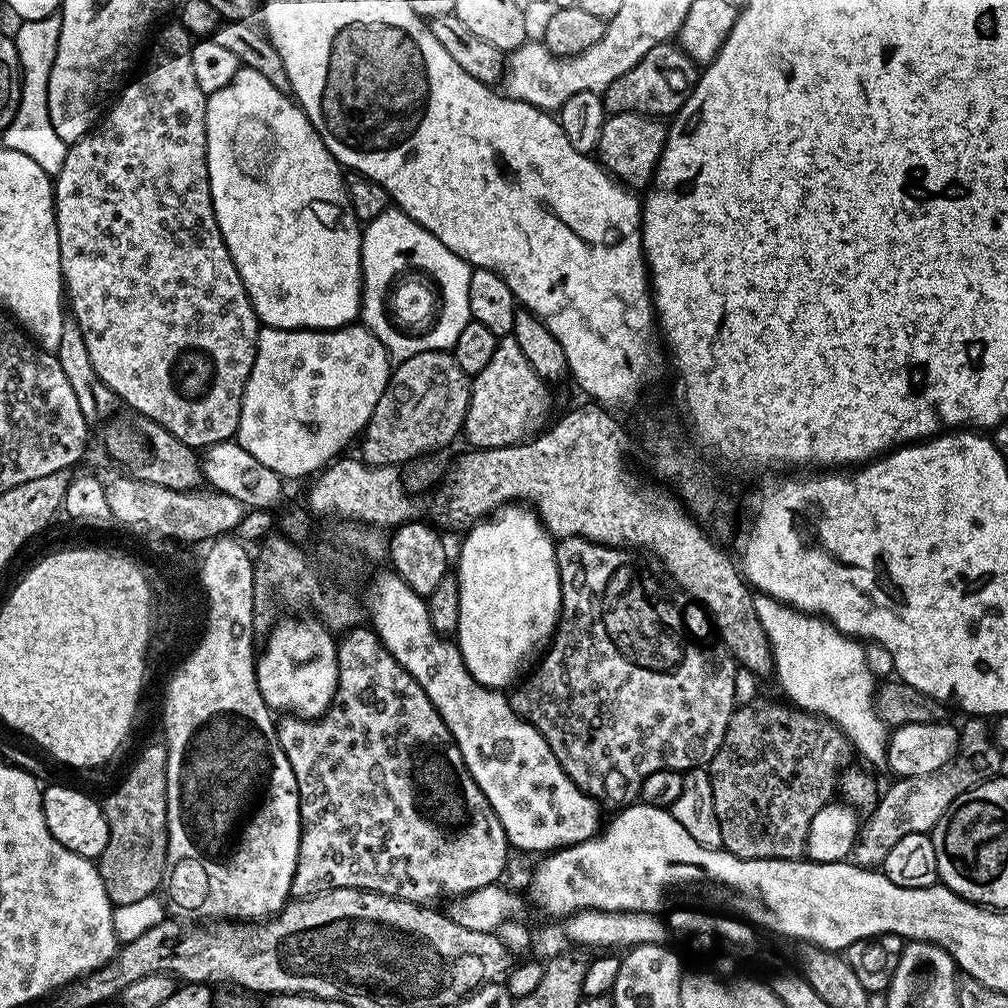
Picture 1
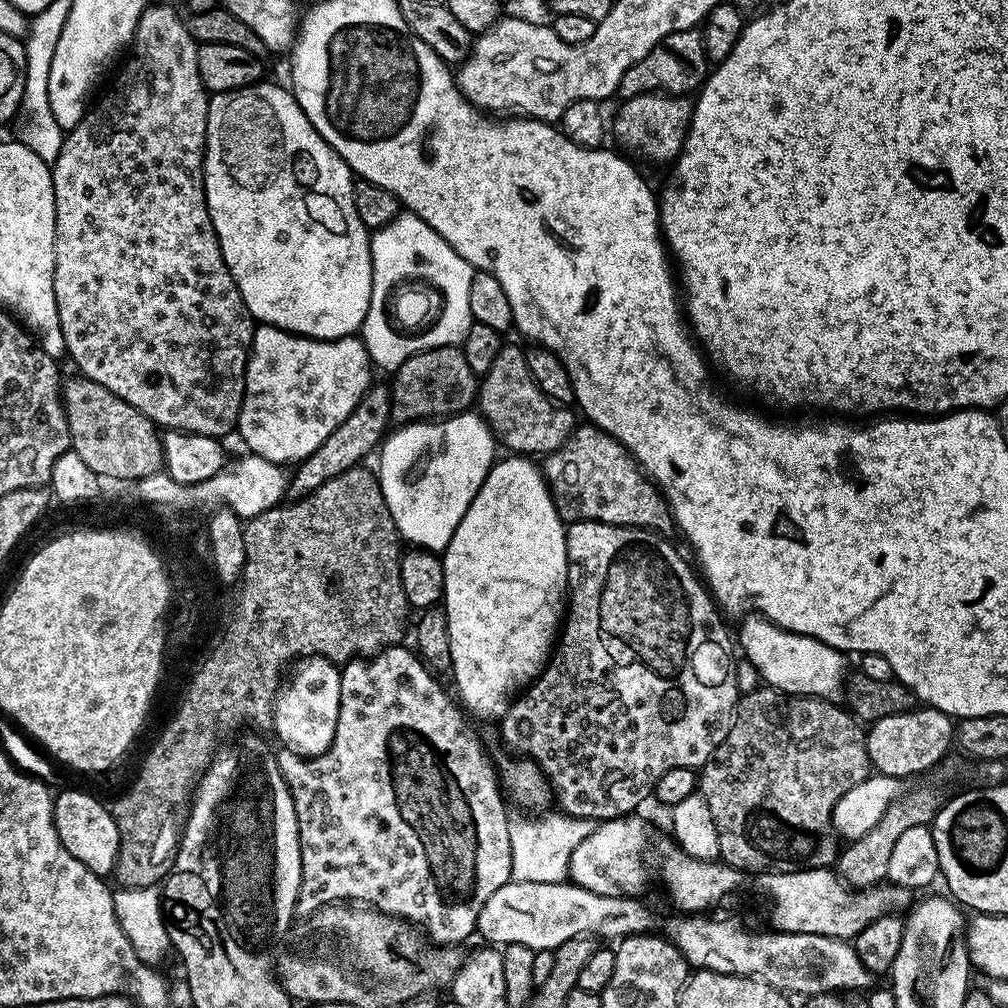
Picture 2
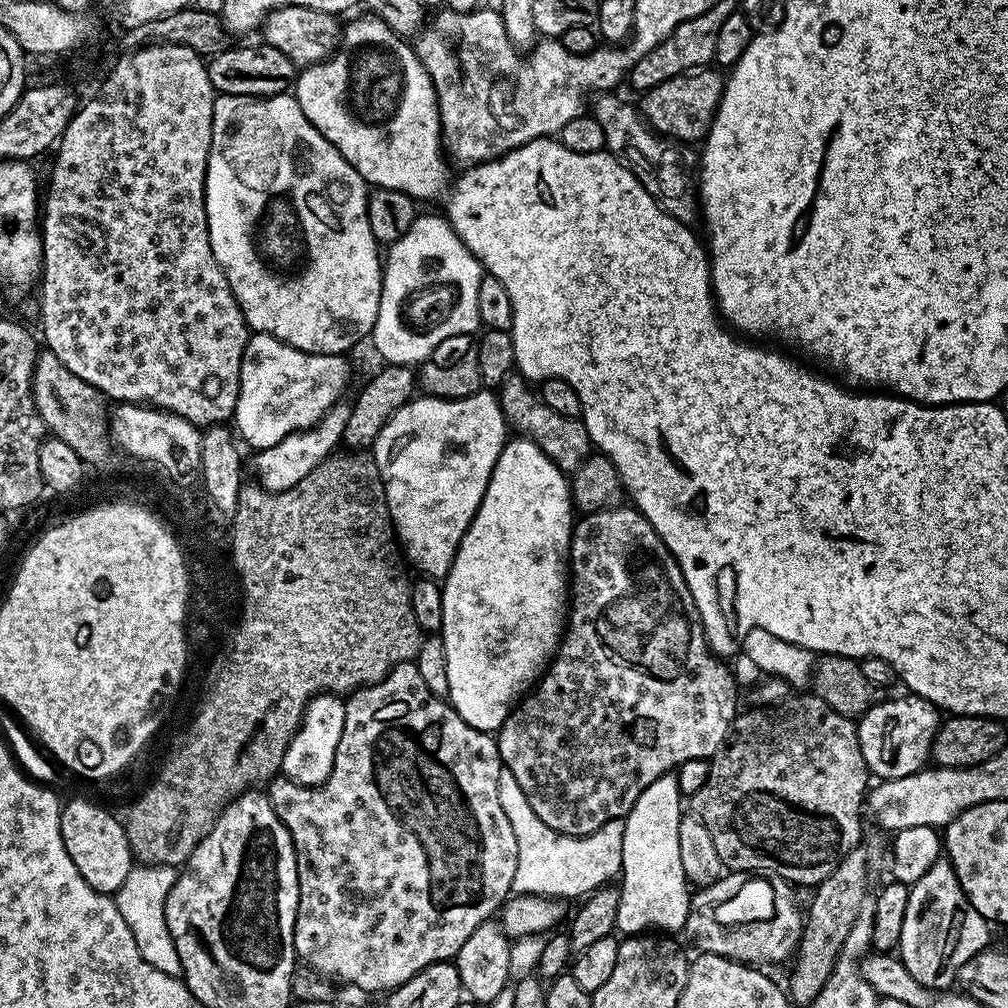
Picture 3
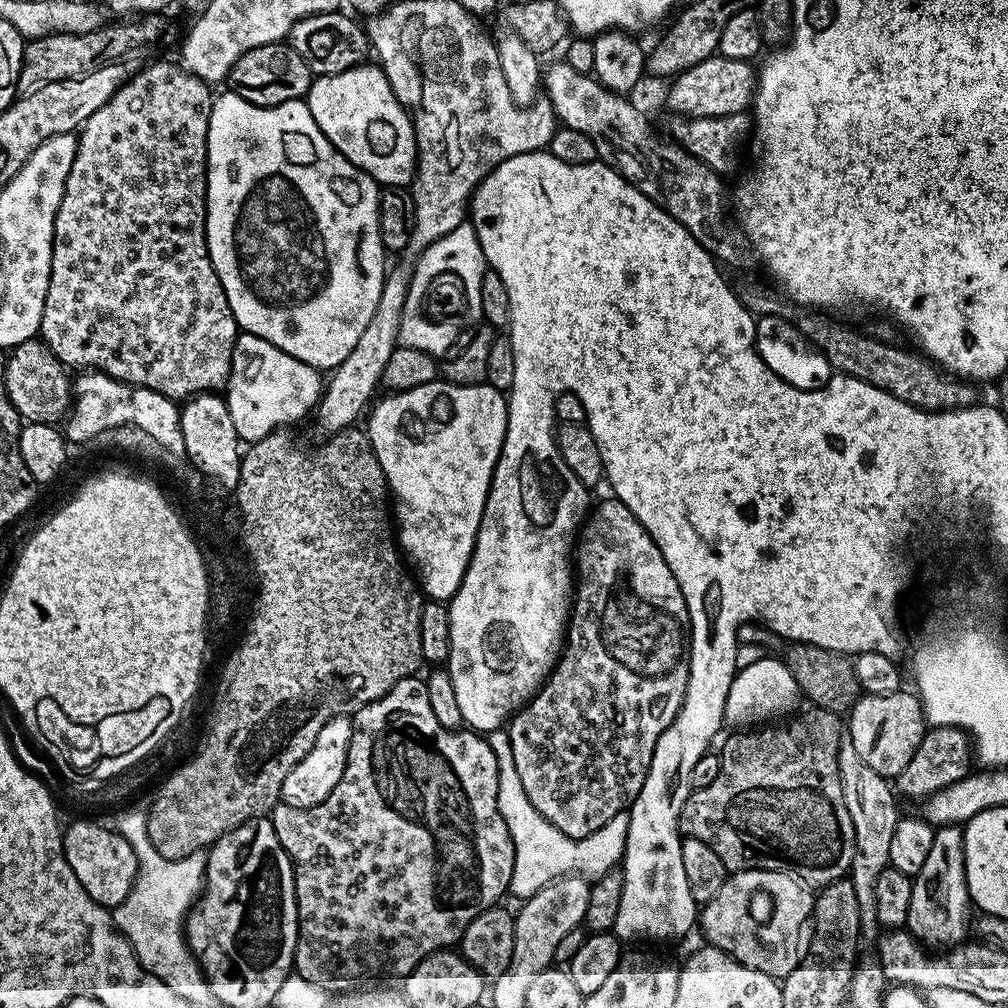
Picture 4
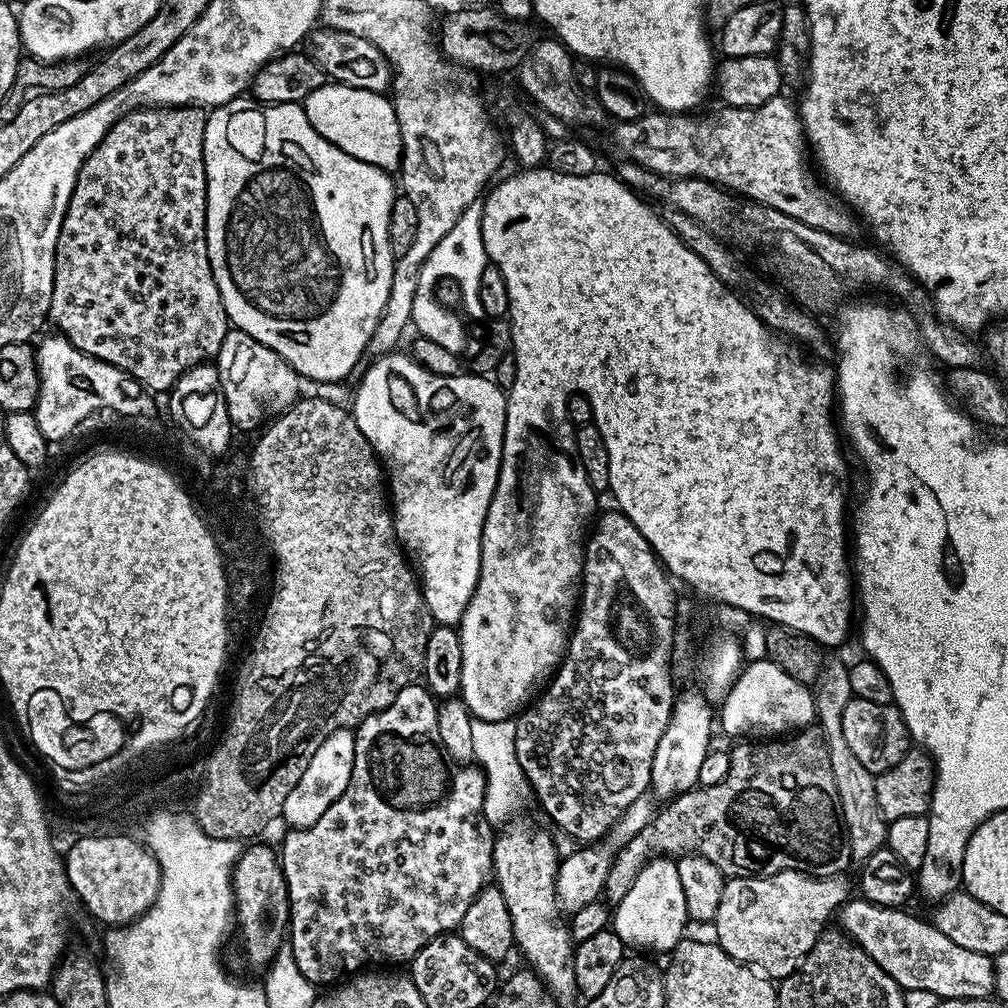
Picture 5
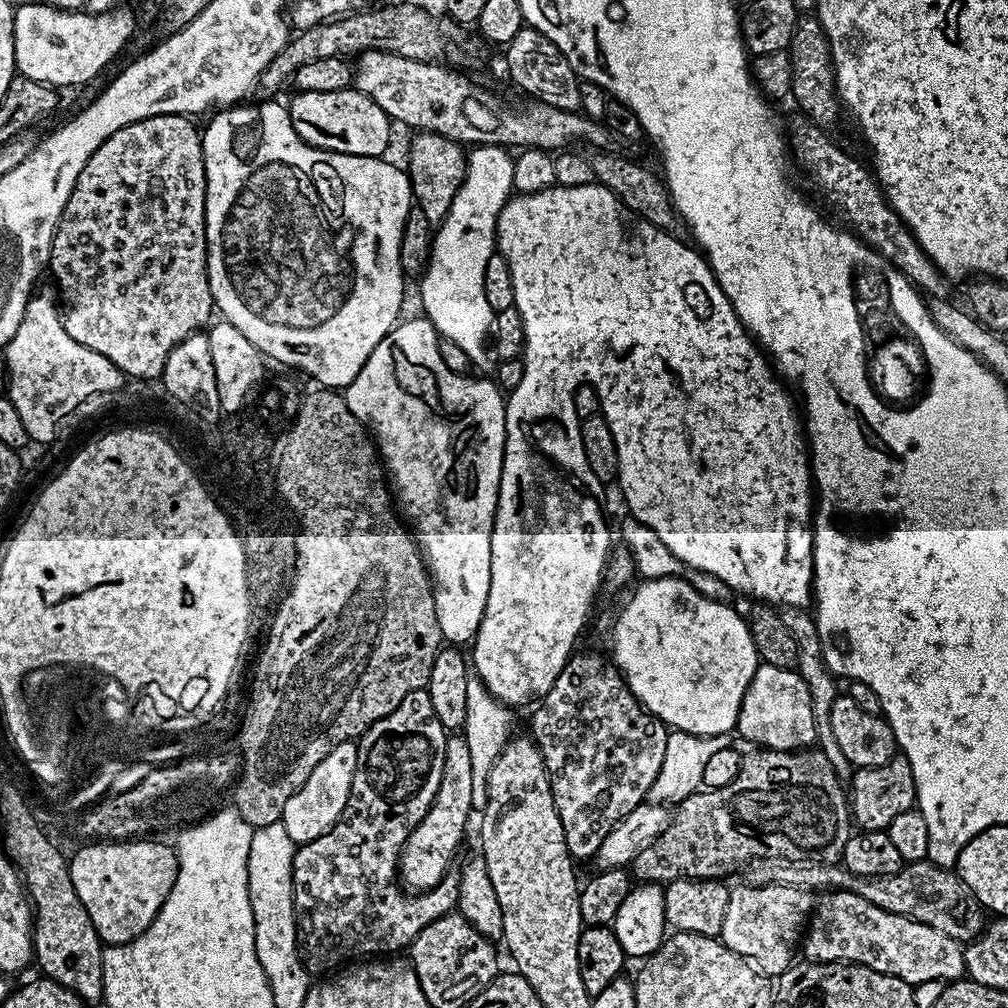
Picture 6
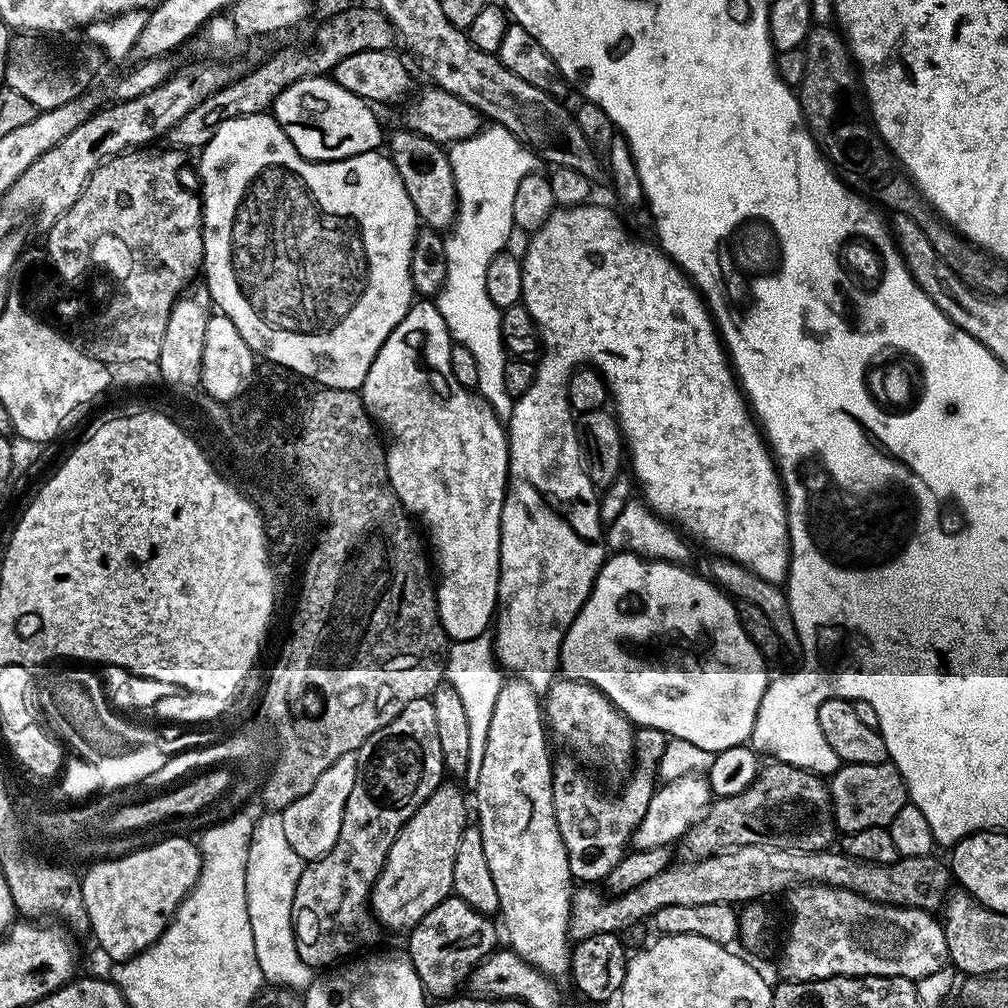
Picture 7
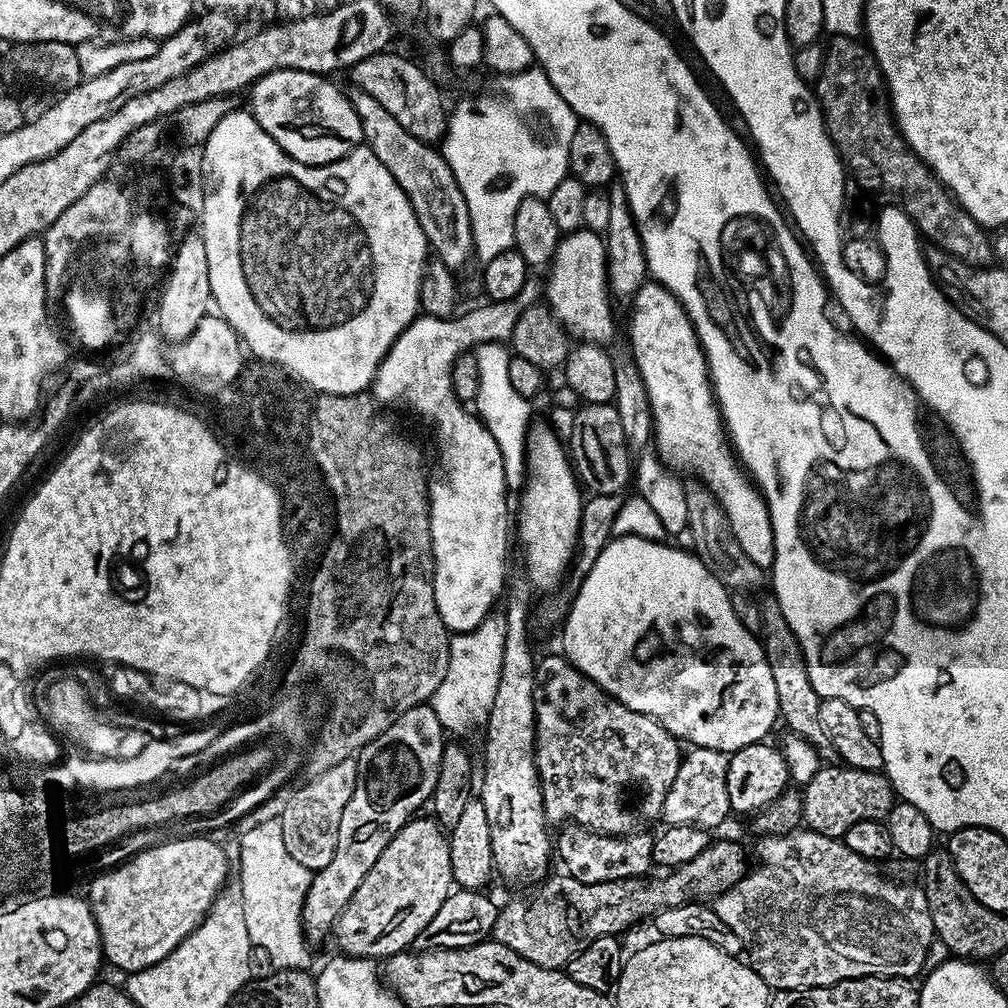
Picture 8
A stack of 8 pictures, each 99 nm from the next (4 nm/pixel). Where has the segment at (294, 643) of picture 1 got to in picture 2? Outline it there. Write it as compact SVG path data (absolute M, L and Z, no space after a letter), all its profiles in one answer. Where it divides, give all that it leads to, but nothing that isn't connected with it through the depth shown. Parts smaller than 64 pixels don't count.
M324 656L301 659L295 668L292 681L276 694L270 724L276 727L277 738L288 747L285 749L305 758L321 756L332 745L338 722L341 669Z

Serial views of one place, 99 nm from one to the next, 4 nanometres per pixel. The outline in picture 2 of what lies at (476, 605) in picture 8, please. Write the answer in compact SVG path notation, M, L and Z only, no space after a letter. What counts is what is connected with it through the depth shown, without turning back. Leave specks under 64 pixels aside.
M479 411L457 412L454 416L413 420L399 425L397 432L389 431L378 448L380 489L386 498L386 506L394 518L394 526L400 532L401 541L425 552L443 553L444 547L454 538L458 522L470 510L470 502L478 494L482 482L488 476L497 459L498 441Z

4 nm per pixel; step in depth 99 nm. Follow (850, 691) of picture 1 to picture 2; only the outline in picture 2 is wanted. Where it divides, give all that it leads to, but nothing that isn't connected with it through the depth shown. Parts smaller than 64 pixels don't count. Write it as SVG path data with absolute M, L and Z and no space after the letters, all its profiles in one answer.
M757 612L747 613L742 619L740 644L743 655L769 687L796 696L818 696L822 700L832 700L841 695L846 679L845 653L826 646L826 642L818 642L818 638L786 631Z

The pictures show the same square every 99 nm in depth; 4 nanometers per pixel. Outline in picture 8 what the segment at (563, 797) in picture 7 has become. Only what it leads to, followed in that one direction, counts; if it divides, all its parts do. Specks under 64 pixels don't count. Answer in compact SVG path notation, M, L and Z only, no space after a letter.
M571 822L559 829L560 837L554 840L554 852L564 863L563 871L578 882L610 882L611 880L631 880L649 875L648 868L652 863L651 835L644 836L643 831L633 832L626 836L605 836L602 832L591 832L581 824Z

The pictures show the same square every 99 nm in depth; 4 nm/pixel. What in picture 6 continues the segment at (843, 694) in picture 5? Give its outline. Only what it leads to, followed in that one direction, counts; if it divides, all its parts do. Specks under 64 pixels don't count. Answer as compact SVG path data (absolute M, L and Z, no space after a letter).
M786 608L779 613L781 622L785 624L786 630L790 632L797 642L797 664L795 671L800 673L809 687L810 698L812 699L814 726L816 727L816 741L819 751L826 754L826 758L832 763L832 769L836 775L844 778L849 775L850 765L846 754L842 754L842 749L838 747L838 742L834 739L834 730L830 730L830 710L834 706L838 695L837 677L824 665L824 655L820 649L820 639L816 633L815 619L803 608Z

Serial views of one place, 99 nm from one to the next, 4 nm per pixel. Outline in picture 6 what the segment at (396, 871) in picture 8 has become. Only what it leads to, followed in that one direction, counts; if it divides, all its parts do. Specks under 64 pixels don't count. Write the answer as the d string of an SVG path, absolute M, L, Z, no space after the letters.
M452 734L446 742L446 754L442 762L442 778L438 794L422 822L410 834L400 852L398 876L403 887L416 892L428 892L438 886L449 875L452 859L464 840L464 831L468 828L468 819L474 815L472 795L474 778L478 775L474 766L470 766L470 746L463 735Z

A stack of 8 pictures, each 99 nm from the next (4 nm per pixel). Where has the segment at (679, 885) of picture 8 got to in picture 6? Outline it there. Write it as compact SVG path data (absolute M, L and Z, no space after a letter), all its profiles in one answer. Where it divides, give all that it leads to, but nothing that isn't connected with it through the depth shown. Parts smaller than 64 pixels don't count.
M927 859L913 864L905 863L904 867L898 870L898 874L890 874L882 878L856 876L850 870L846 870L840 862L809 864L807 860L761 860L753 863L748 870L747 883L754 886L782 884L809 890L824 888L823 890L853 892L866 898L866 902L890 914L898 914L914 922L922 922L934 930L942 930L942 934L961 942L977 939L986 927L986 919L984 920L986 910L978 902L970 886L966 886L966 882L962 882L955 871L939 868Z

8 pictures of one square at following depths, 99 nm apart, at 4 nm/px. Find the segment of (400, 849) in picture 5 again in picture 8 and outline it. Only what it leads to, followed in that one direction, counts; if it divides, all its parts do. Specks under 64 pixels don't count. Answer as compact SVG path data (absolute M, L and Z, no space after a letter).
M419 704L402 714L382 734L378 734L355 757L356 785L346 810L342 810L342 822L338 822L338 846L334 858L326 866L315 869L300 919L309 945L329 939L330 929L346 910L354 890L362 886L362 878L370 874L370 866L378 862L382 850L397 832L417 815L420 807L432 799L432 791L438 782L438 770L446 743L446 728L428 704Z

